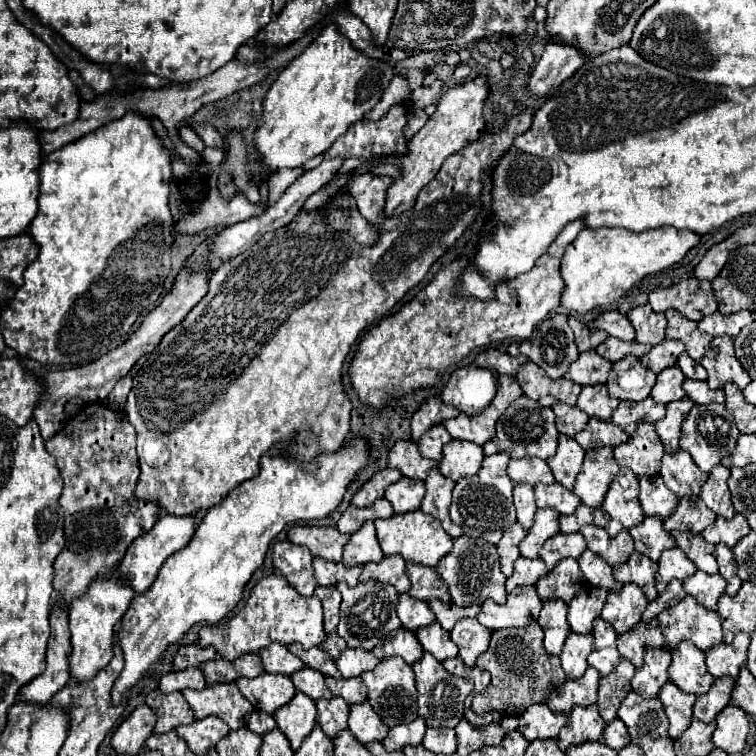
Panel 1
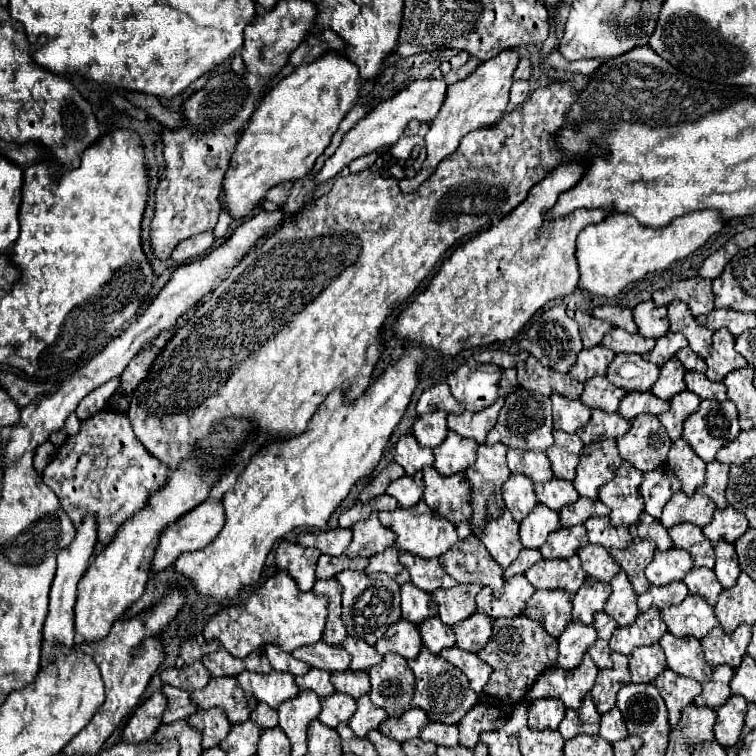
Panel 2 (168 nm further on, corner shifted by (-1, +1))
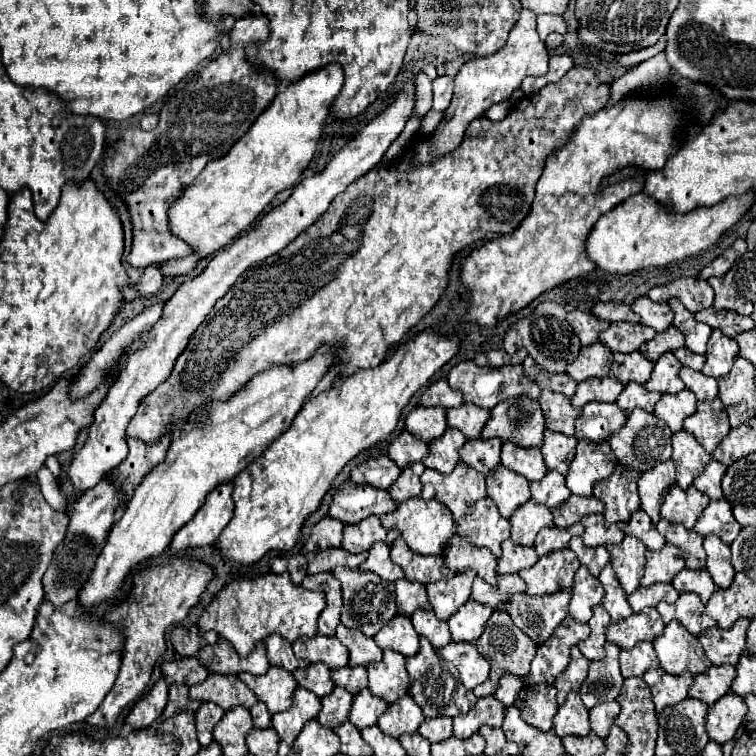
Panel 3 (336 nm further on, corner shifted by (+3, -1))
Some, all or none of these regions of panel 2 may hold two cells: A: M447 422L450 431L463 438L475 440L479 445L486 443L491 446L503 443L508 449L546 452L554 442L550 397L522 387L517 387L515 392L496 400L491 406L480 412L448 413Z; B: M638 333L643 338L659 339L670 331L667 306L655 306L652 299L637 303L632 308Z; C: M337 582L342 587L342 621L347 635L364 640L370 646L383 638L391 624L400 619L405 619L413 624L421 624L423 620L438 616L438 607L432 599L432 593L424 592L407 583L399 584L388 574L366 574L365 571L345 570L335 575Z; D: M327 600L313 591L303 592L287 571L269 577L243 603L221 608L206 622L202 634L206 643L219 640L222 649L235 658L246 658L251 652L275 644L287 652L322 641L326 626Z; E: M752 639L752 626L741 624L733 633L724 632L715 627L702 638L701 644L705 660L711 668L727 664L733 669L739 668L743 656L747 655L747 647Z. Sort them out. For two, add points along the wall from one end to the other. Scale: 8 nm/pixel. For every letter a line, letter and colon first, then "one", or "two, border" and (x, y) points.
A: two, border (506, 397), (498, 411), (494, 426), (484, 439), (485, 442)
B: one
C: two, border (400, 587), (399, 607), (402, 618)
D: one
E: one

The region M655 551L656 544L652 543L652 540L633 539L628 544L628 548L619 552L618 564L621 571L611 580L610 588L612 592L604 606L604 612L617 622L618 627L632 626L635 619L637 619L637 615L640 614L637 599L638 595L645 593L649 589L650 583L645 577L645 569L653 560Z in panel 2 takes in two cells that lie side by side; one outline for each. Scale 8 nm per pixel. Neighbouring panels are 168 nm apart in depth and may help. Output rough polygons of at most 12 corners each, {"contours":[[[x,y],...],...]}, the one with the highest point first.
{"contours":[[[633,539],[618,564],[637,595],[649,589],[645,569],[656,544]],[[625,571],[612,578],[604,612],[618,627],[640,614],[638,595]]]}

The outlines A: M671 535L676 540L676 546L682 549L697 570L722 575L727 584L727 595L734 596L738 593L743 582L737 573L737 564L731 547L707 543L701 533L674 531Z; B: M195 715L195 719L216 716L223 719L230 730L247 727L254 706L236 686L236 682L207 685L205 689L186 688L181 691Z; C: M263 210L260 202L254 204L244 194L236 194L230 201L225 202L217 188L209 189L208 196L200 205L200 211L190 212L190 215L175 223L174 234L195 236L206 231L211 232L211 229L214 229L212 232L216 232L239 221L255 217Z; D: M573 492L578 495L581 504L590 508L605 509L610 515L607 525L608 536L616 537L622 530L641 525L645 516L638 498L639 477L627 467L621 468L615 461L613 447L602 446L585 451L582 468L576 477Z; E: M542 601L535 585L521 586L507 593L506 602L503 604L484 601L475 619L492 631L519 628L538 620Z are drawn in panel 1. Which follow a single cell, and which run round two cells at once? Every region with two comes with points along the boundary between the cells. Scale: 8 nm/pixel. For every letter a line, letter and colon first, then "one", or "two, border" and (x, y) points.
A: two, border (716, 546), (716, 563), (719, 573)
B: one
C: one
D: two, border (620, 467), (609, 482), (609, 487), (602, 498), (601, 507)
E: one

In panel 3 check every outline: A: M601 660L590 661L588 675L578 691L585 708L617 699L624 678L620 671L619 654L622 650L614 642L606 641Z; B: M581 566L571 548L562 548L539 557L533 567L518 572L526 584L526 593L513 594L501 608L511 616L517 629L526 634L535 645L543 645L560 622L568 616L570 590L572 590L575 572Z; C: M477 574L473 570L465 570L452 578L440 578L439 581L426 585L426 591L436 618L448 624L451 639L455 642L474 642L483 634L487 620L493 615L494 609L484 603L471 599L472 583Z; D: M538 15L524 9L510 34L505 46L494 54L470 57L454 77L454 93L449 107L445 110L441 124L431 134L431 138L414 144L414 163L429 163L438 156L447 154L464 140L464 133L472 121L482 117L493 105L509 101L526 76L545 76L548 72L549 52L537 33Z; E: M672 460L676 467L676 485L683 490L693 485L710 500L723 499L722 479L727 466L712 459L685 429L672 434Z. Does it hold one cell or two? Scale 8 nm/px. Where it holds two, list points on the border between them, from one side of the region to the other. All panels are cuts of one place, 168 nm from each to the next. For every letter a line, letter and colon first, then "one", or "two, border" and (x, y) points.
A: one
B: two, border (569, 591), (561, 590), (540, 595), (526, 593)
C: two, border (470, 599), (457, 611), (445, 620)
D: one
E: two, border (711, 458), (694, 477), (692, 484)

